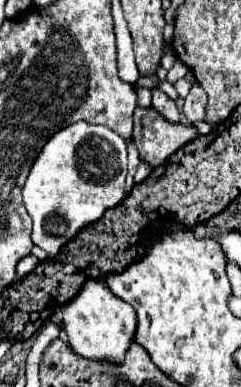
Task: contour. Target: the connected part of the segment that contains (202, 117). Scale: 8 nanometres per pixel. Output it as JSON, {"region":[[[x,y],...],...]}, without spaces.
{"region":[[[194,85],[184,99],[184,115],[188,121],[206,121],[206,105],[208,105],[208,95],[200,85]]]}

